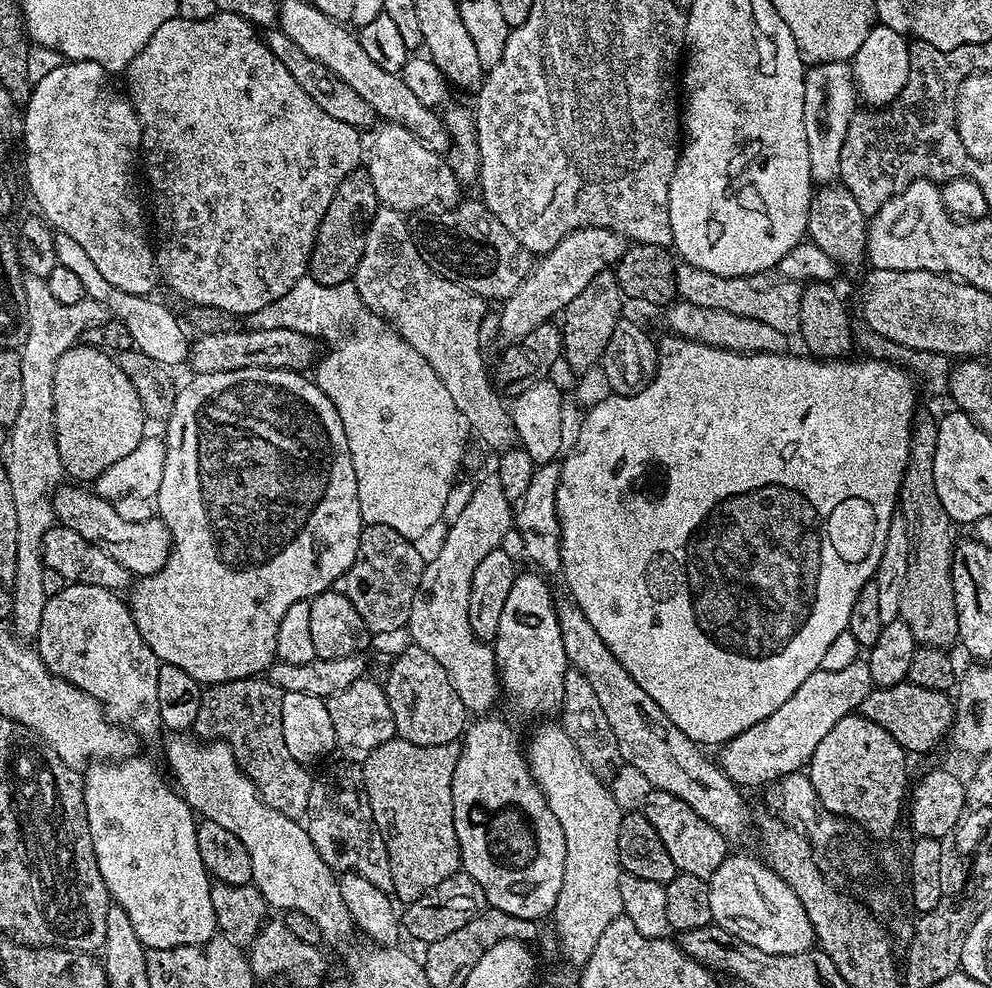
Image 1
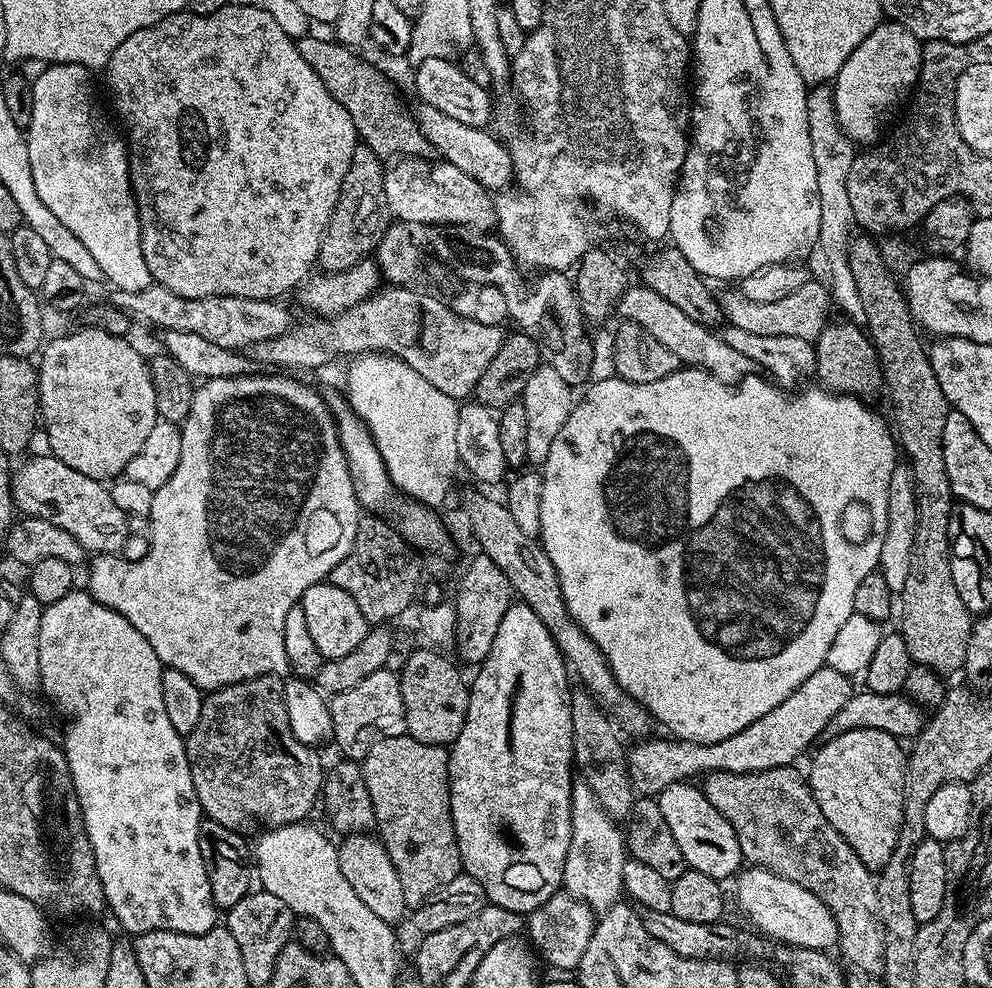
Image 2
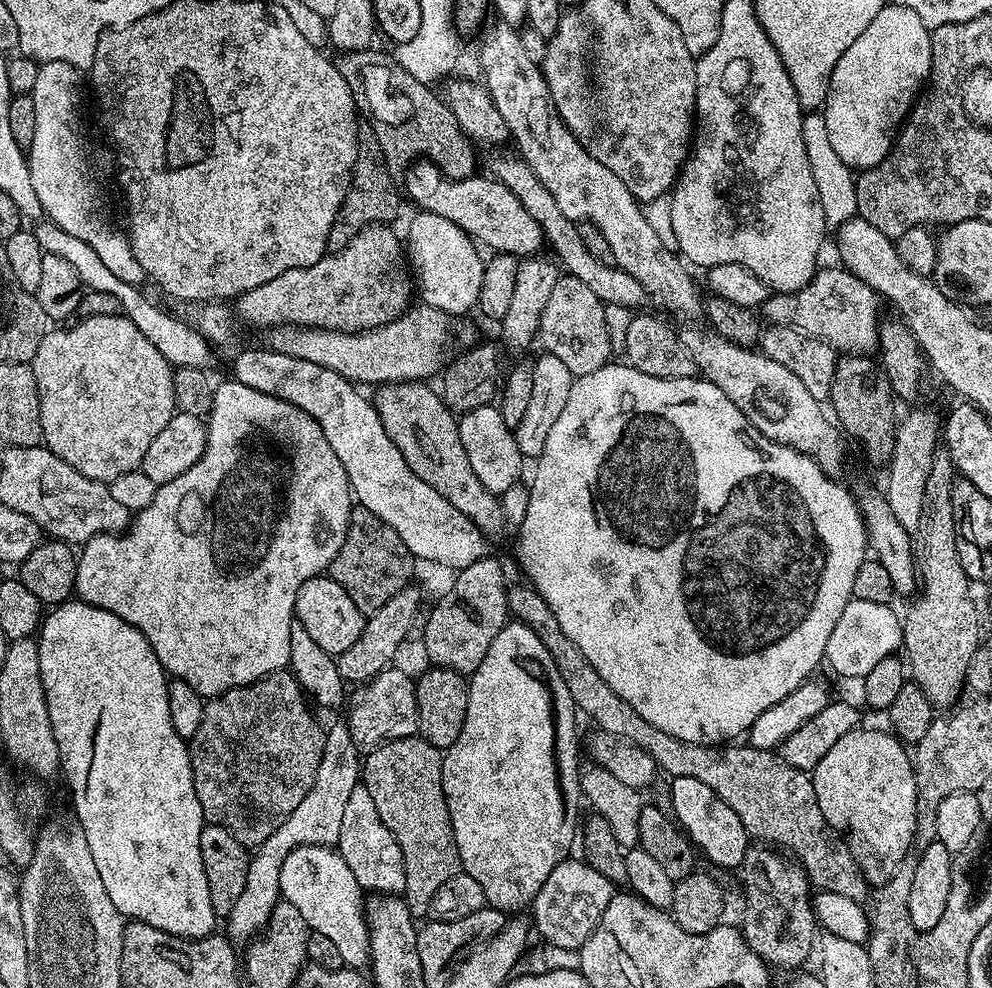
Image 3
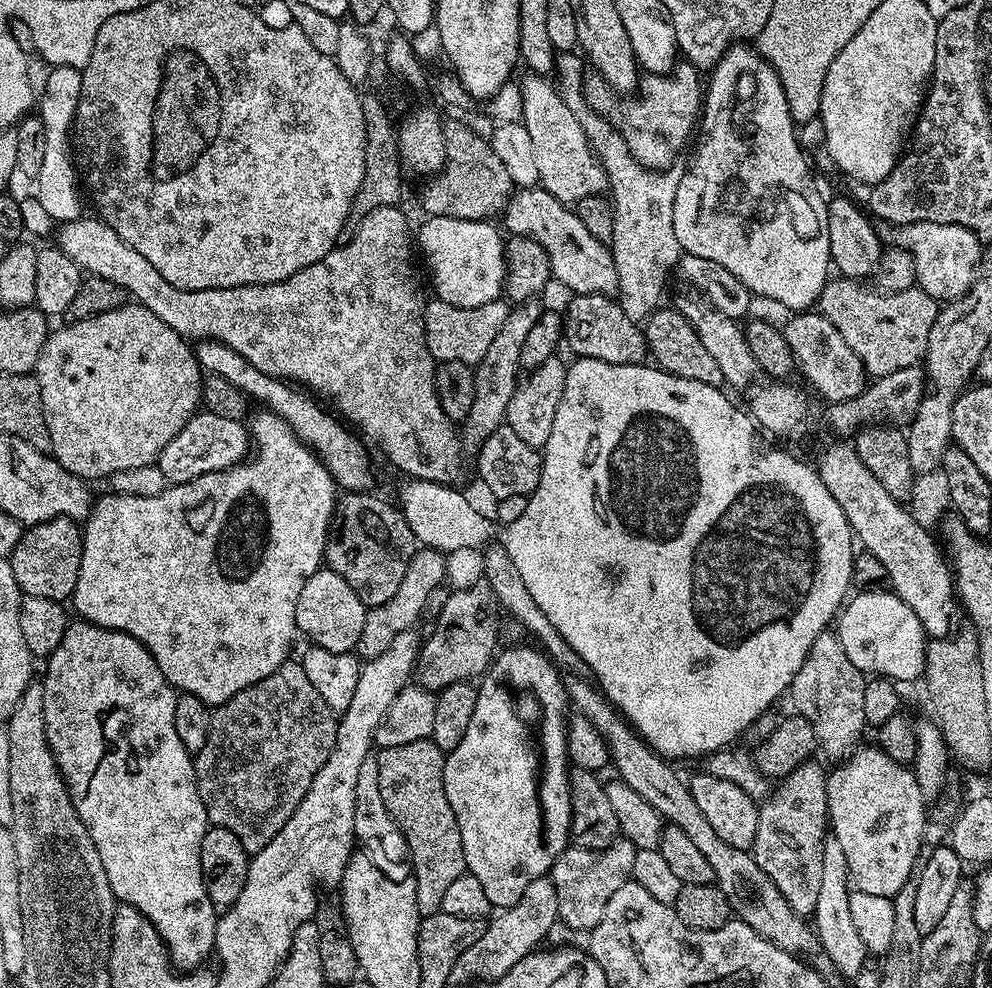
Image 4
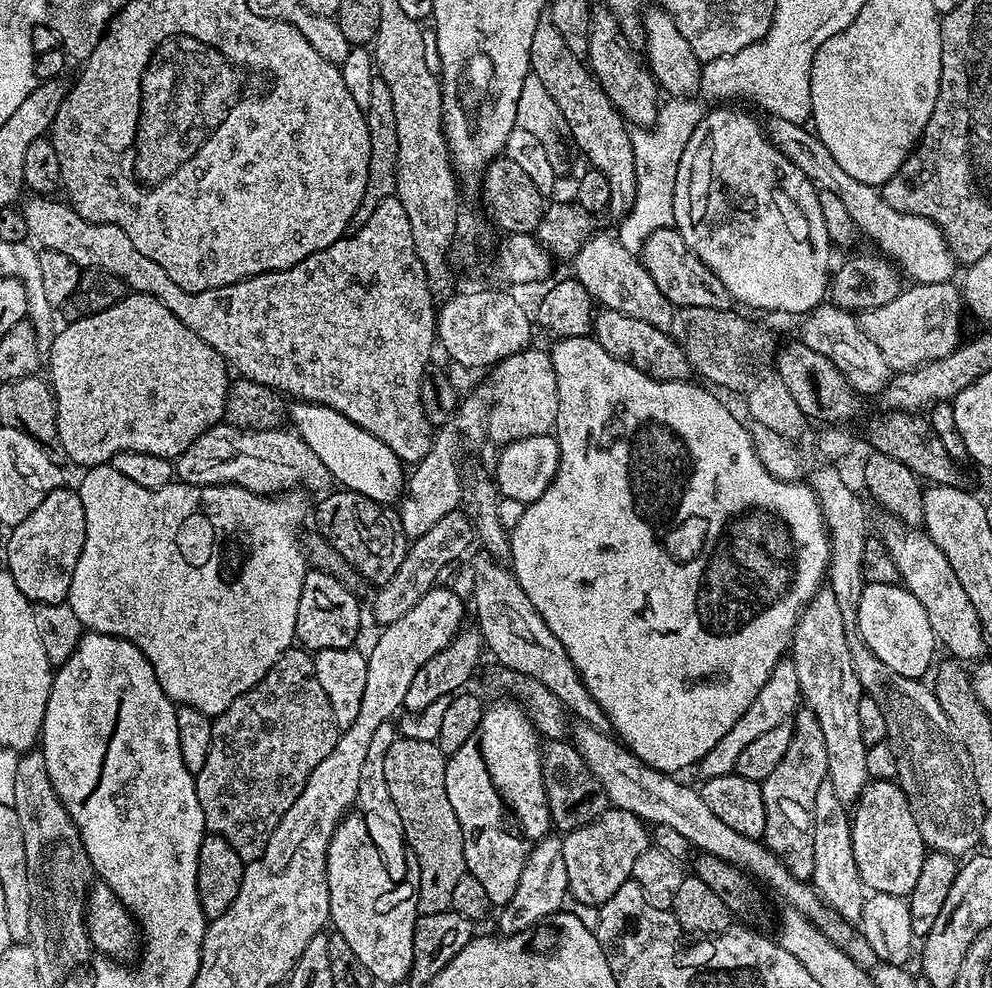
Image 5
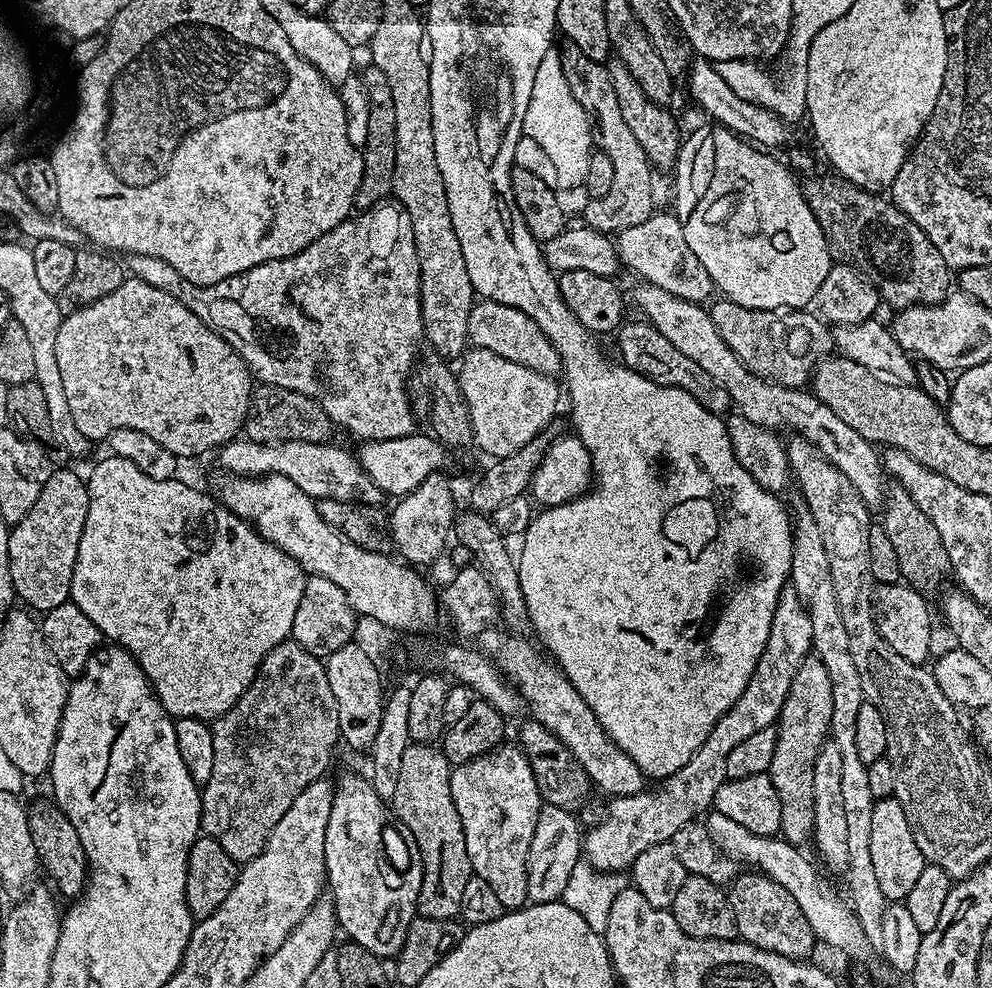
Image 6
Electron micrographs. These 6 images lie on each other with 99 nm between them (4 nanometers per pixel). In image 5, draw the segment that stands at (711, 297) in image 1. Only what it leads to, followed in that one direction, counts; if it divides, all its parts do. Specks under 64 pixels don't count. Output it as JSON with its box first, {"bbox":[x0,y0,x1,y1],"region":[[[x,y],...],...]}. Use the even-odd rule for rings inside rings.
{"bbox":[858,284,962,373],"region":[[[918,284],[912,288],[905,287],[894,298],[894,302],[886,302],[886,306],[871,308],[868,312],[859,313],[858,319],[865,334],[874,340],[892,370],[897,373],[907,372],[909,368],[917,368],[919,364],[928,364],[938,358],[946,358],[962,343],[960,337],[960,312],[962,313],[962,296],[957,285],[947,284]]]}

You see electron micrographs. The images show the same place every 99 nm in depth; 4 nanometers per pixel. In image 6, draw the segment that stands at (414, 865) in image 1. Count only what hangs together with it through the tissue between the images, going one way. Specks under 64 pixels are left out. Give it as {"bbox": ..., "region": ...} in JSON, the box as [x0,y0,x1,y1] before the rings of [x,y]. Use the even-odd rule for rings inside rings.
{"bbox":[390,743,474,920],"region":[[[409,743],[406,754],[402,754],[398,786],[394,786],[394,794],[390,797],[391,811],[392,808],[396,811],[397,818],[401,820],[399,823],[406,829],[418,853],[418,864],[424,867],[416,897],[419,915],[443,920],[455,920],[459,917],[462,893],[466,890],[466,882],[470,882],[474,874],[470,854],[466,854],[466,834],[462,830],[462,818],[458,818],[454,794],[450,794],[452,769],[453,765],[448,763],[439,747]]]}

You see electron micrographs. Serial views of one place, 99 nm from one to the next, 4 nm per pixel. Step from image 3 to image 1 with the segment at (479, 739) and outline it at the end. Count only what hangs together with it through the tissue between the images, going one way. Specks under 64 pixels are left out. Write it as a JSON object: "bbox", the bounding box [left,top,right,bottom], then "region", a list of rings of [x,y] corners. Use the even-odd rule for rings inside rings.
{"bbox":[452,571,570,921],"region":[[[521,571],[510,586],[510,594],[498,622],[498,634],[494,641],[496,673],[500,675],[500,687],[505,697],[509,696],[520,708],[528,712],[555,713],[564,701],[564,676],[570,669],[566,650],[562,650],[562,630],[558,626],[554,599],[539,571]],[[476,718],[467,725],[466,731],[462,737],[462,743],[460,744],[460,757],[458,758],[458,766],[454,770],[454,782],[452,783],[452,797],[454,798],[454,830],[458,834],[458,846],[460,847],[460,863],[463,871],[470,874],[470,878],[474,878],[474,882],[478,882],[478,886],[482,886],[482,894],[486,894],[488,899],[489,908],[497,908],[502,910],[506,914],[514,914],[514,918],[526,918],[527,920],[539,921],[540,916],[547,917],[551,913],[552,909],[556,907],[558,902],[558,890],[562,890],[562,870],[564,869],[564,863],[566,862],[566,838],[562,834],[562,826],[558,826],[558,818],[554,818],[554,810],[550,810],[550,806],[546,802],[546,798],[542,794],[542,790],[536,785],[535,778],[532,777],[532,771],[528,769],[528,761],[526,759],[525,749],[522,747],[522,740],[512,733],[512,728],[508,724],[503,724],[500,720],[484,720],[488,718]]]}

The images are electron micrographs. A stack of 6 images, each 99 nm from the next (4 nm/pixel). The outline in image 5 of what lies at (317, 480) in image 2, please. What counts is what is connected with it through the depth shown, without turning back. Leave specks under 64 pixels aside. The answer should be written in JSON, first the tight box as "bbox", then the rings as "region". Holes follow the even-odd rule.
{"bbox":[67,462,310,717],"region":[[[111,462],[99,464],[83,473],[78,491],[82,498],[82,506],[86,510],[86,542],[82,546],[82,554],[78,558],[78,566],[74,566],[74,582],[70,582],[67,604],[78,614],[81,625],[85,629],[102,634],[110,634],[138,646],[142,654],[154,666],[154,674],[158,686],[168,695],[173,704],[194,710],[202,710],[202,714],[217,717],[246,690],[254,687],[263,676],[278,662],[280,655],[287,648],[293,647],[296,640],[296,619],[298,618],[298,598],[302,598],[302,582],[310,571],[302,540],[296,537],[296,519],[309,515],[309,497],[303,491],[296,490],[291,494],[273,498],[268,494],[251,492],[236,484],[182,484],[173,482],[161,488],[138,486],[138,482],[130,482],[126,474],[118,474]]]}

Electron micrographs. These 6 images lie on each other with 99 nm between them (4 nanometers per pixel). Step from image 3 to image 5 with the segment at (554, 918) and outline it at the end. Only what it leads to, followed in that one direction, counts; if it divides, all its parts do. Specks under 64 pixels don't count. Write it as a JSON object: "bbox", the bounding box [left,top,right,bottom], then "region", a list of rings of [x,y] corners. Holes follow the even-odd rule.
{"bbox":[562,806,650,906],"region":[[[612,806],[594,822],[573,832],[563,833],[562,839],[562,858],[566,858],[566,878],[571,899],[576,899],[580,904],[599,906],[606,903],[618,886],[632,879],[638,854],[650,846],[650,828],[634,813]]]}

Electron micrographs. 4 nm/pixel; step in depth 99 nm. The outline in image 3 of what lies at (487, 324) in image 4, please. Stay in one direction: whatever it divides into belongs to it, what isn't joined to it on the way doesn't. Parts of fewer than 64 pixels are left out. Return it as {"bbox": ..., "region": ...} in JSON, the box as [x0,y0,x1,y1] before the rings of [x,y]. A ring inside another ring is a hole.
{"bbox":[269,303,453,386],"region":[[[423,303],[409,307],[392,323],[364,332],[330,331],[325,328],[298,328],[280,325],[271,329],[269,347],[278,353],[326,366],[360,386],[364,384],[422,382],[443,369],[444,340],[452,334],[453,317]]]}

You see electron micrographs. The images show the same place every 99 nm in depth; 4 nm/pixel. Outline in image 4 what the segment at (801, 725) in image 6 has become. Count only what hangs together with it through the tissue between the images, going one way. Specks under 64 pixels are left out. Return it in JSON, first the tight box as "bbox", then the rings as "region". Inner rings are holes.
{"bbox":[751,759,828,917],"region":[[[815,759],[806,761],[795,768],[791,774],[783,777],[780,784],[771,789],[770,795],[759,805],[758,834],[754,834],[751,854],[754,862],[778,886],[782,898],[790,902],[790,906],[799,916],[811,917],[818,906],[818,889],[822,886],[822,850],[826,839],[826,825],[828,824],[828,772],[822,765],[816,764]]]}

